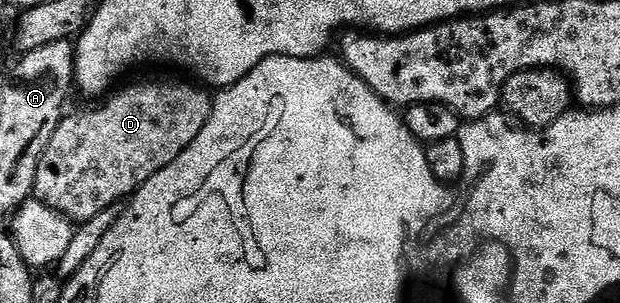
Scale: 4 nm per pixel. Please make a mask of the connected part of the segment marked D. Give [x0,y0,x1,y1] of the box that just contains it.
[32,80,213,222]

